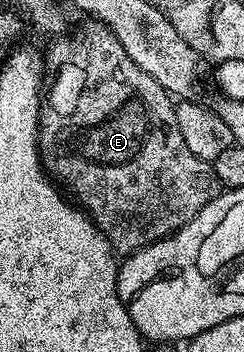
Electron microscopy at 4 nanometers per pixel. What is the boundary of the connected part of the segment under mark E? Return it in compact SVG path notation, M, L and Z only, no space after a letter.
M88 22L88 25L80 32L80 40L76 36L68 35L61 35L57 39L61 40L53 46L48 60L46 56L47 71L49 68L50 71L56 73L52 76L52 85L49 88L47 85L46 91L43 93L40 106L40 159L44 165L44 171L48 173L49 177L57 185L63 186L67 195L83 208L98 225L101 234L108 239L108 245L112 248L113 253L131 254L138 251L139 248L146 247L147 244L153 244L155 240L163 240L164 237L177 232L182 226L186 226L186 222L195 218L198 210L202 210L202 206L206 206L212 199L220 195L222 185L216 176L213 165L209 161L190 154L186 142L182 142L182 130L178 130L176 104L173 97L161 84L154 82L154 78L150 78L150 74L146 74L146 70L142 70L142 66L134 63L130 54L126 54L126 50L122 50L122 42L118 42L118 38L114 38L114 34L106 25L99 22Z

